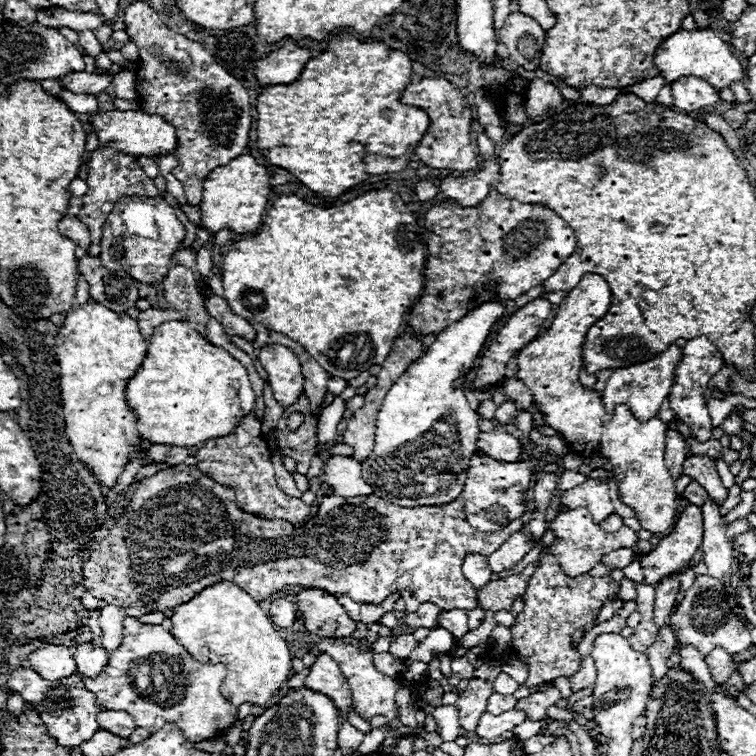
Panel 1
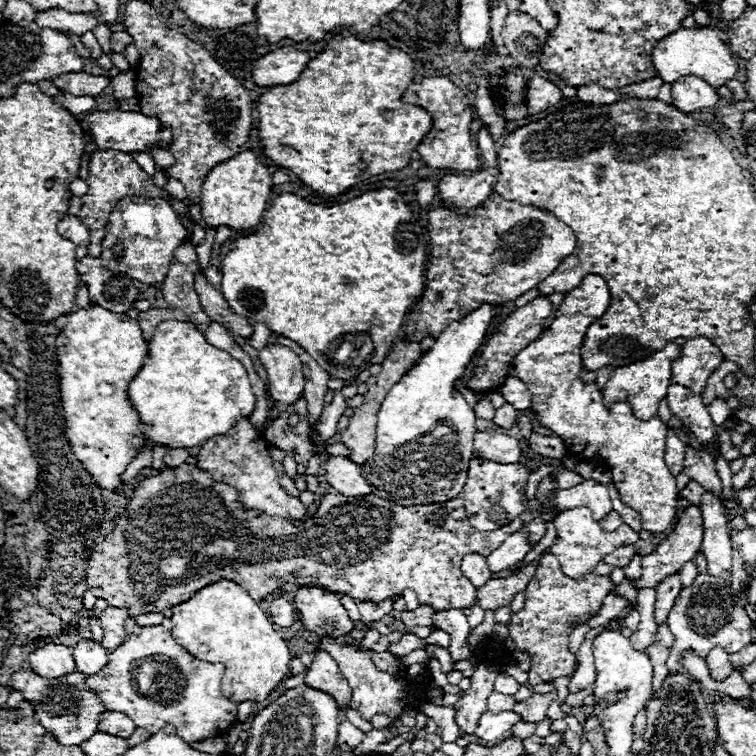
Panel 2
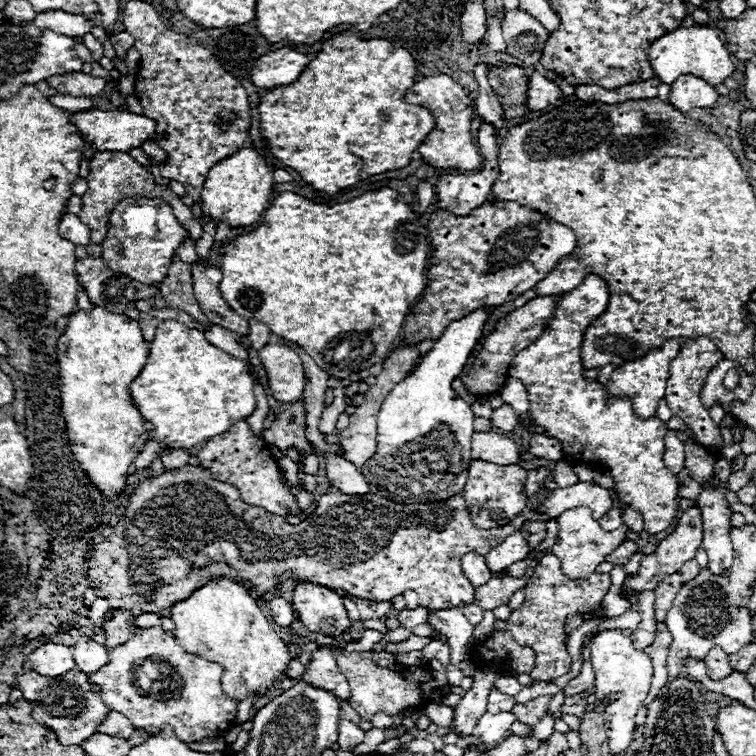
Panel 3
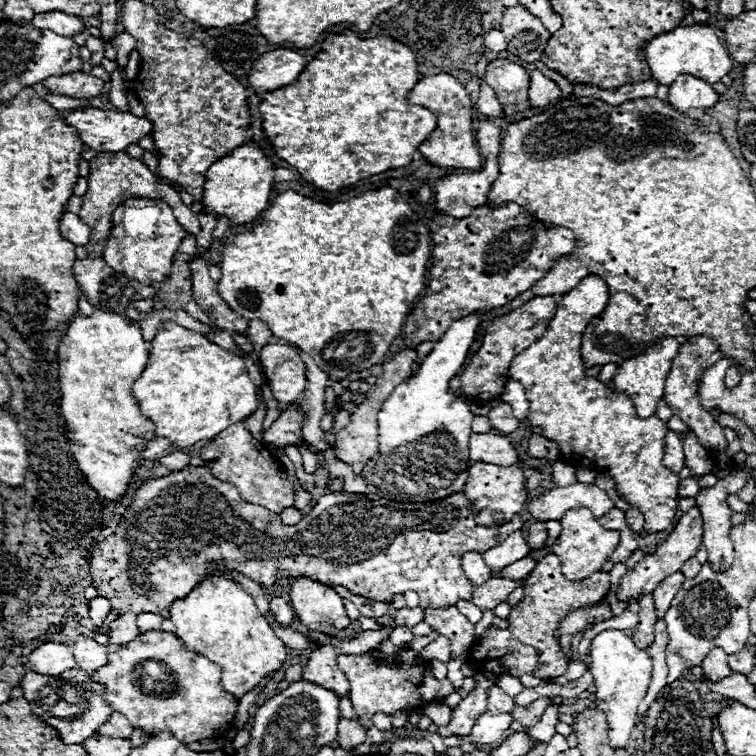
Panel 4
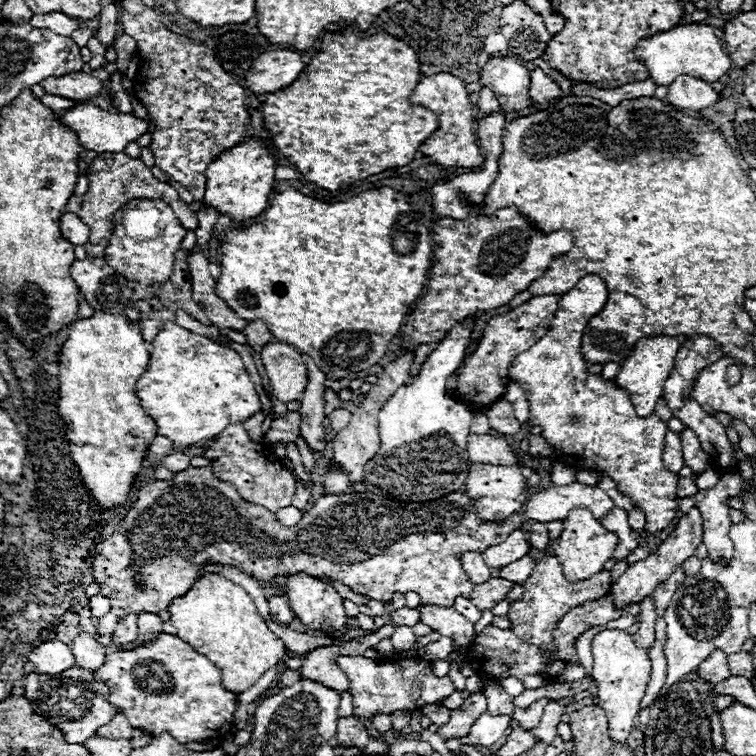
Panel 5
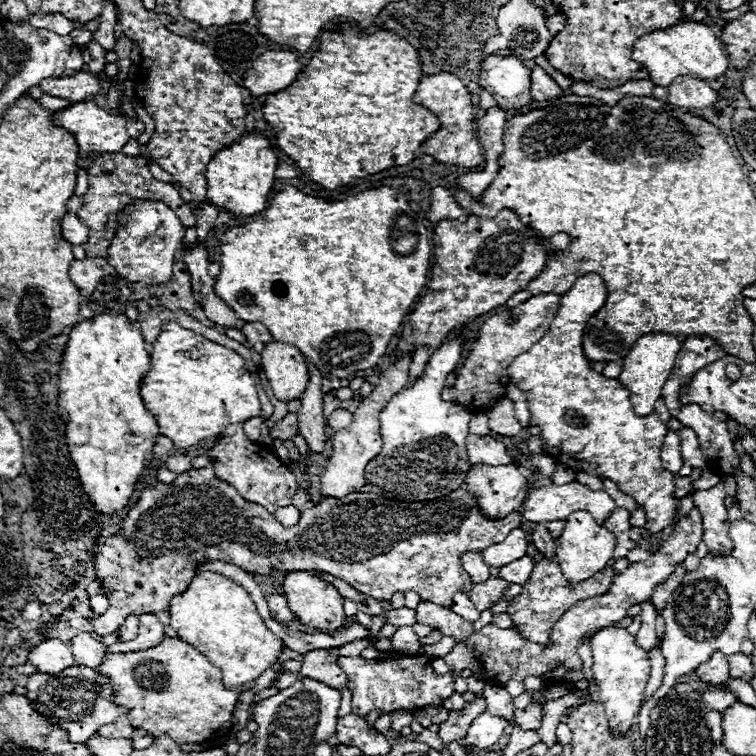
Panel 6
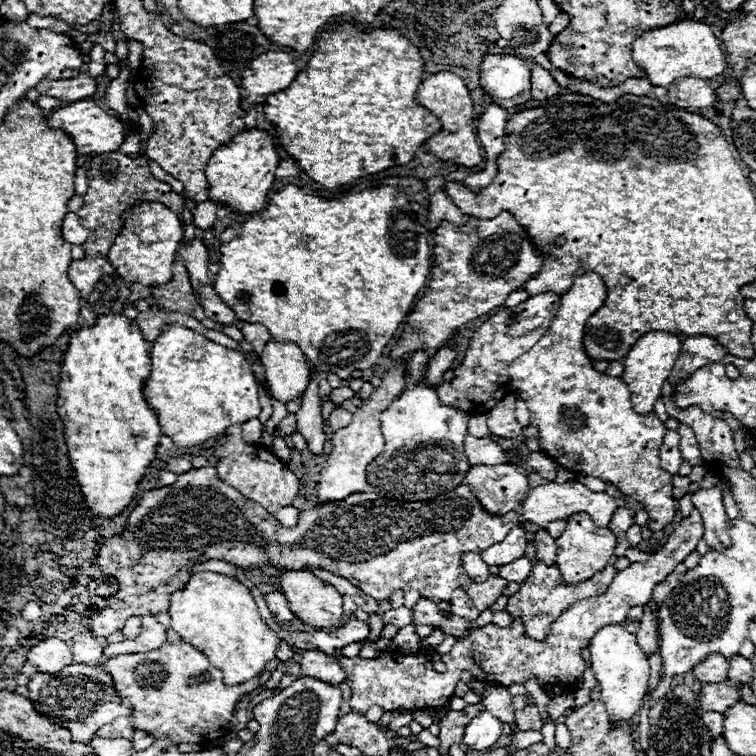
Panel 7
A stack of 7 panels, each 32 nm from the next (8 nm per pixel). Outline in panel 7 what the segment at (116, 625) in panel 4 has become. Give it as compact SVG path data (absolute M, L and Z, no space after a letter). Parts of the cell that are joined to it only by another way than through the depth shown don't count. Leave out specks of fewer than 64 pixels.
M136 616L128 618L128 620L126 620L126 624L124 624L124 628L122 628L122 634L124 634L124 638L126 638L126 640L136 638L136 636L140 634L140 618L136 618Z

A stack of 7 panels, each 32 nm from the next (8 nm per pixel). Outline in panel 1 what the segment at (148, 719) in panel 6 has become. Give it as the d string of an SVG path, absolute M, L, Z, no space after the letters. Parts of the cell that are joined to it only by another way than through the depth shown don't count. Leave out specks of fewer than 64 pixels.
M124 618L124 638L118 650L110 652L110 660L100 672L98 678L82 680L86 690L92 692L102 708L118 708L130 712L136 726L148 730L150 734L158 732L166 722L176 722L190 742L202 742L218 736L222 730L232 726L238 720L238 710L222 698L220 684L224 682L224 664L202 664L196 662L184 646L176 642L176 638L164 630L160 624L140 624L136 618Z

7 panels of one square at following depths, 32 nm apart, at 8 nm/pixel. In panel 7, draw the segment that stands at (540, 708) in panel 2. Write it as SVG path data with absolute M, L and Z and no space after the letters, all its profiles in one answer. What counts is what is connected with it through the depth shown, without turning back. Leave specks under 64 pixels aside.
M530 704L524 710L516 710L514 724L520 730L540 730L542 728L542 720L540 720L540 712L538 712L536 704Z

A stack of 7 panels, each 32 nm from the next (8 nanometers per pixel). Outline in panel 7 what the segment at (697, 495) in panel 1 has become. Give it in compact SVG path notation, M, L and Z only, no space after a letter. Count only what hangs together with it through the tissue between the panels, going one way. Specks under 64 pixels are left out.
M674 476L674 498L680 500L690 490L690 478L688 476Z

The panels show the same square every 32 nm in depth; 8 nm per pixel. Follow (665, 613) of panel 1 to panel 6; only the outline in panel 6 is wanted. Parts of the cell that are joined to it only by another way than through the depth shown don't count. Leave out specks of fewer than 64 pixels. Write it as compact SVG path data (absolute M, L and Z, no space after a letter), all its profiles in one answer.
M680 564L680 566L676 568L674 576L668 576L666 582L662 582L662 584L658 584L658 588L654 588L652 602L654 602L654 608L656 608L658 612L662 612L662 610L666 608L666 602L670 600L670 596L672 596L674 590L678 588L678 584L682 584L684 576L686 576L686 570L684 570L684 566Z

